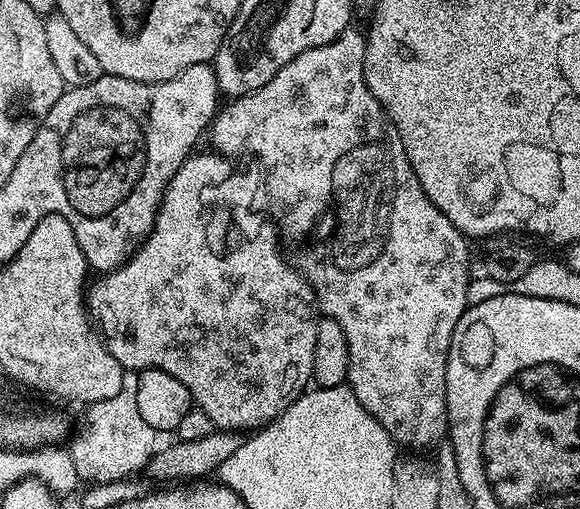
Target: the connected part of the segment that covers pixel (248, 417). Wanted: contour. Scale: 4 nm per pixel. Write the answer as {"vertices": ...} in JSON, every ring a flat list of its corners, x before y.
{"vertices":[[200,153,189,155,186,162,178,169,178,173,168,182,168,188,164,191,164,199,160,203,152,232,148,234,148,238,137,247,136,252,123,267,101,274,97,278,100,280,97,281,96,288,93,291,91,288,87,292,86,307,98,324,99,334,102,336,108,352,114,357,114,361,118,361,124,366,125,372,139,373,146,370,147,367,162,369,166,373,170,373,170,377,178,377,178,381,182,381,182,385,186,385,186,389,190,389,193,404,199,410,204,411,206,417,210,417,213,428,222,431,252,433,278,418,280,412,287,409,295,401,296,396,309,386,312,379,314,337,318,322,316,294,308,286,308,281,303,274,297,268,295,271,284,260,285,256,281,253,270,253,270,249,256,251,256,247,248,247,241,243,236,243,229,255,215,255,212,252,212,243,208,240,208,227,204,224,206,216,202,205,198,202,198,193,202,190,205,174,204,159]]}

